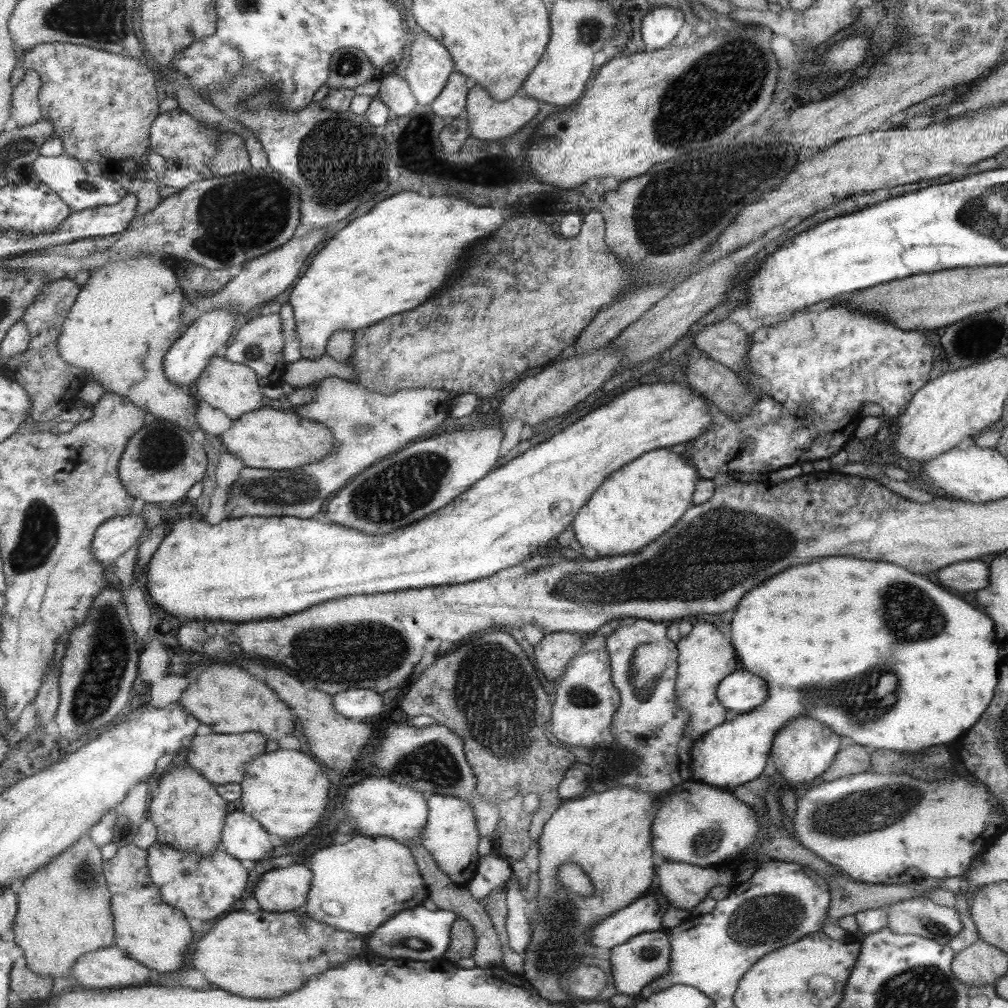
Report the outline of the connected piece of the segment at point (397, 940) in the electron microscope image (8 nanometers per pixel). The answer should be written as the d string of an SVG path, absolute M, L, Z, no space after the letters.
M416 906L394 914L373 930L365 942L371 952L381 956L375 960L398 958L409 961L442 961L443 954L451 944L452 925L458 917L457 913L450 910L429 911L423 906Z

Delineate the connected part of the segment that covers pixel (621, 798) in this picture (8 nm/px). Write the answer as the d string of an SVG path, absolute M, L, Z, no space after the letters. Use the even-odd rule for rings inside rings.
M629 786L588 791L582 796L561 801L544 822L539 831L535 846L539 846L537 854L538 891L534 898L536 908L535 920L530 921L529 942L521 954L522 964L518 967L525 980L541 994L541 998L549 1002L567 1003L567 994L559 988L557 974L567 974L571 968L587 960L586 952L593 948L588 941L590 929L598 921L607 918L619 908L625 908L635 898L639 898L651 884L653 878L653 860L651 860L652 835L651 826L661 806L661 794L645 794ZM575 862L593 882L590 897L580 897L574 892L557 886L556 875L560 866Z

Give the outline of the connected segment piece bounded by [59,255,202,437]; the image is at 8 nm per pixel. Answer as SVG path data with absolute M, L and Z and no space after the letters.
M137 255L133 260L109 262L107 266L101 266L90 274L65 321L59 346L61 356L73 366L85 369L88 378L98 380L105 393L119 394L155 418L175 423L202 437L195 417L197 403L189 396L187 389L168 382L163 367L164 354L172 342L181 336L180 314L183 313L183 303L184 292L180 282L171 268L162 263L161 258L155 255Z

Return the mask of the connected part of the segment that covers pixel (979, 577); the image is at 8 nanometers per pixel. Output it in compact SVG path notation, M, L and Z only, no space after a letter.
M979 559L953 563L937 572L937 580L947 589L967 592L978 591L989 584L989 567Z

